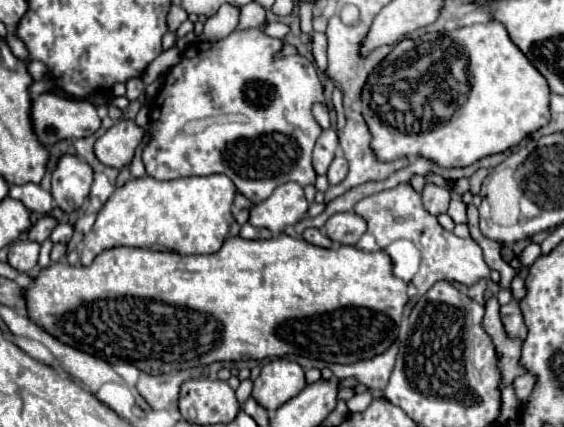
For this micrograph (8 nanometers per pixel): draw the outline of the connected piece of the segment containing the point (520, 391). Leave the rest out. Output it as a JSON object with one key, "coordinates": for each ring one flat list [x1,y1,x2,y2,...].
{"coordinates":[[525,373,525,375,519,375,519,377,515,377,513,379,513,389,515,389,515,395,517,395,517,399,519,401,523,401,523,399,527,399,529,397,529,393,531,393,531,389,533,389,533,383,535,383,535,377,533,375,529,375,529,373]]}

